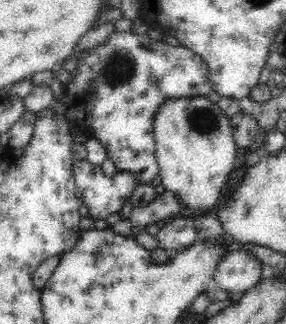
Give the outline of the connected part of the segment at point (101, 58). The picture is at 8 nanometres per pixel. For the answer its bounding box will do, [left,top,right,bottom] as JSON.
[49,31,211,185]

